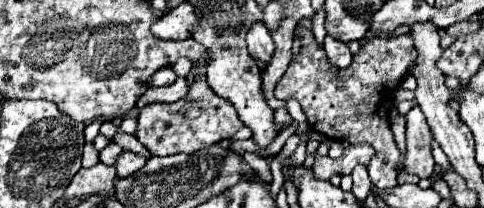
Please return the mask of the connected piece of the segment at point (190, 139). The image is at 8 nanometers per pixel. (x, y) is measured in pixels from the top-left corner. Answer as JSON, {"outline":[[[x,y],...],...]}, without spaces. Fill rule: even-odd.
{"outline":[[[198,73],[184,99],[176,103],[152,103],[140,111],[136,137],[152,155],[166,157],[176,153],[196,153],[200,149],[210,147],[212,143],[232,137],[242,127],[244,123],[240,121],[234,105],[230,105],[228,101],[218,97],[212,89],[208,89],[206,75]],[[190,103],[194,107],[184,111],[184,107],[188,107]]]}

